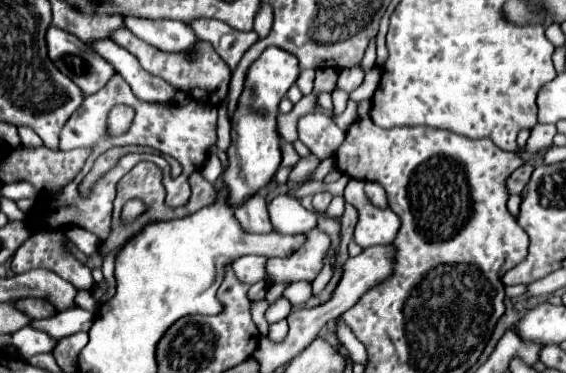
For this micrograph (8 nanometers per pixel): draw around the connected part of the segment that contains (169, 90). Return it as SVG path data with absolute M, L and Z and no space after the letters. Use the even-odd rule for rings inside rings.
M97 41L97 43L89 43L93 49L97 49L97 53L101 53L117 73L121 73L121 77L131 85L133 93L139 97L139 99L145 99L145 101L163 101L163 103L169 103L175 96L175 89L147 73L139 61L129 53L125 51L123 47L119 47L115 41Z

